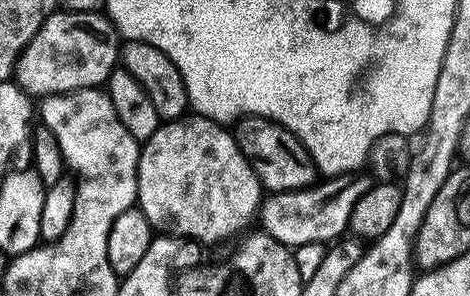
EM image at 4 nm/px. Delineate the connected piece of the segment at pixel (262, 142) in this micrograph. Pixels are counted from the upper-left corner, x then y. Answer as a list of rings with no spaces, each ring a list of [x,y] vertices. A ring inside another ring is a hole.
[[[247,115],[233,124],[232,134],[267,192],[301,191],[315,182],[316,168],[308,149],[304,149],[302,142],[290,130],[274,120]]]

